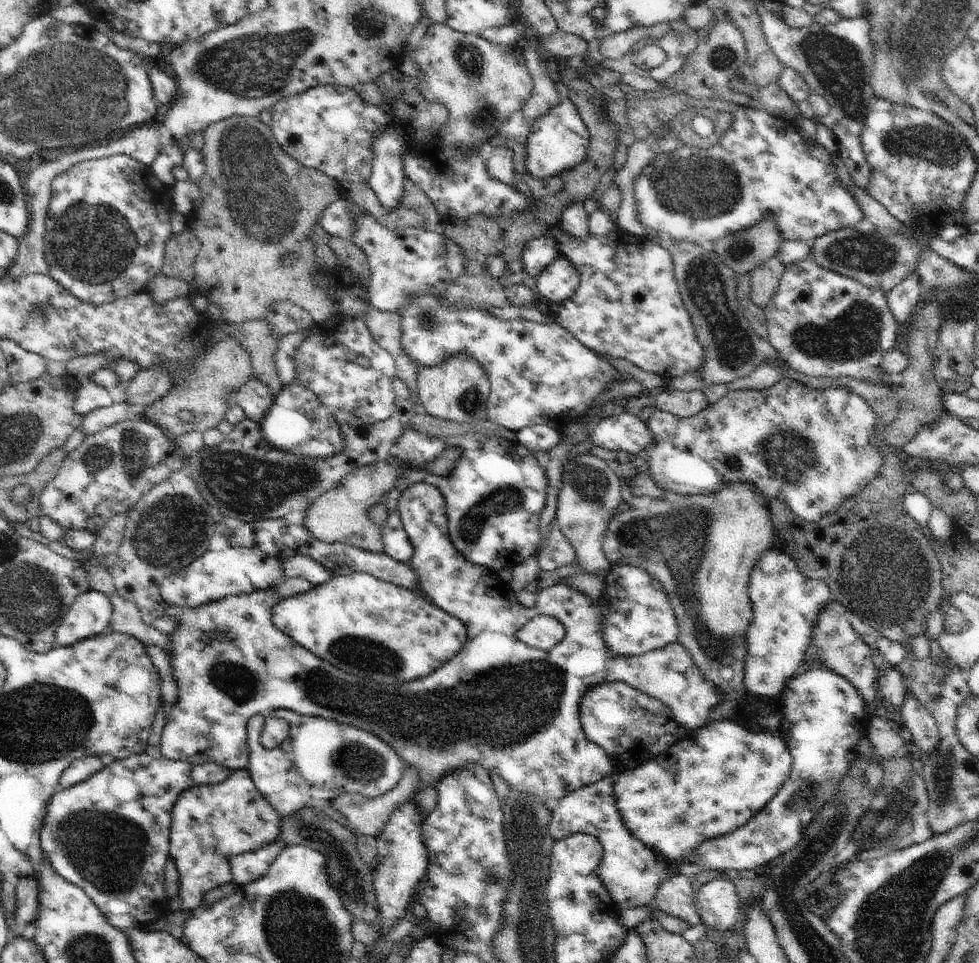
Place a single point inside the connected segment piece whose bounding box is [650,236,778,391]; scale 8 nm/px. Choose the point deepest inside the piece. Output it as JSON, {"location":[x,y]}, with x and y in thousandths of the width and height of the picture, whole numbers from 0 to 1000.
{"location":[722,297]}

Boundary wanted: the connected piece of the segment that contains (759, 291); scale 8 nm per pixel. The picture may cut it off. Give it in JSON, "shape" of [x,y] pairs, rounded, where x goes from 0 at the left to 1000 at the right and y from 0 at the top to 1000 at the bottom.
{"shape":[[[791,265],[776,273],[768,282],[766,291],[767,313],[780,320],[789,306],[795,301],[802,276]]]}

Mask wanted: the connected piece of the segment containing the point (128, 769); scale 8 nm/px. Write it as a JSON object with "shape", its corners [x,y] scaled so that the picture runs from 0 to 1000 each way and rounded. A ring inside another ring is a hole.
{"shape":[[[148,781],[117,791],[109,790],[106,800],[99,802],[90,810],[87,810],[69,820],[60,819],[50,831],[41,865],[43,885],[47,888],[51,897],[54,899],[54,902],[60,909],[63,909],[69,916],[80,919],[80,922],[83,922],[92,931],[92,935],[100,941],[114,962],[117,962],[127,968],[131,968],[134,965],[148,964],[151,955],[158,956],[161,952],[172,949],[172,937],[174,930],[170,928],[168,923],[168,901],[170,893],[172,893],[174,889],[173,868],[176,863],[176,840],[178,839],[182,828],[184,828],[189,820],[196,818],[200,814],[202,816],[217,816],[228,813],[237,803],[236,800],[223,795],[221,791],[197,794],[190,790],[179,790],[178,788],[171,788],[170,786],[157,788]]]}

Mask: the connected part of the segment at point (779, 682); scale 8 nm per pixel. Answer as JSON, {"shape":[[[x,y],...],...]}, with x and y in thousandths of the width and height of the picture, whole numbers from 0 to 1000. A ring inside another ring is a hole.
{"shape":[[[784,572],[769,590],[765,602],[769,641],[763,654],[759,710],[762,720],[794,725],[823,681],[836,637],[848,625],[848,611],[827,602],[799,573]]]}

